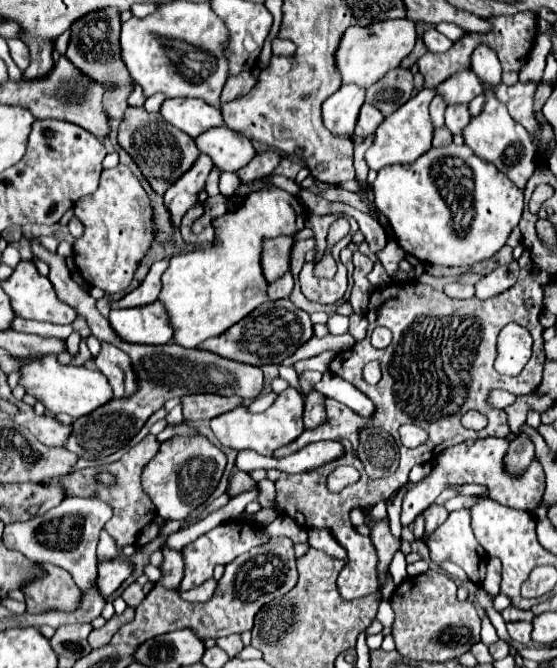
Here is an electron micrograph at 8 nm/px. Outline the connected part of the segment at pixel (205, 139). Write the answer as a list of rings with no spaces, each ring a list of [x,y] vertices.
[[[227,125],[205,131],[195,139],[195,145],[201,153],[213,159],[219,171],[237,171],[245,167],[255,155],[251,141]]]

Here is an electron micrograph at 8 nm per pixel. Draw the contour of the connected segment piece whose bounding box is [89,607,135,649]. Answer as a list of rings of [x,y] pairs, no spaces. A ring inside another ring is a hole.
[[[127,607],[121,615],[113,615],[103,627],[93,629],[91,635],[89,635],[89,645],[91,645],[91,649],[101,649],[101,647],[105,647],[105,645],[111,641],[111,637],[115,635],[115,631],[119,631],[121,625],[125,625],[127,621],[131,621],[133,615],[135,615],[135,609],[133,609],[133,607]]]

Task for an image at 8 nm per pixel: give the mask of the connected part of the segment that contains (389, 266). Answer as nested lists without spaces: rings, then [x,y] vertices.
[[[391,239],[391,241],[387,243],[387,247],[385,247],[377,257],[379,257],[379,261],[383,263],[383,267],[385,267],[387,275],[391,277],[391,281],[393,281],[393,283],[401,283],[401,281],[397,279],[397,271],[399,271],[399,261],[405,259],[405,251]]]

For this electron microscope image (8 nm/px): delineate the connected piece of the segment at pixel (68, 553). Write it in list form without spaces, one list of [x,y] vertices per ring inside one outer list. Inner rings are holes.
[[[63,499],[61,505],[49,509],[41,517],[29,521],[17,521],[5,525],[5,547],[15,549],[29,557],[33,563],[53,563],[67,569],[79,589],[87,589],[97,577],[97,557],[95,547],[99,541],[99,531],[111,519],[111,507],[97,499]]]

